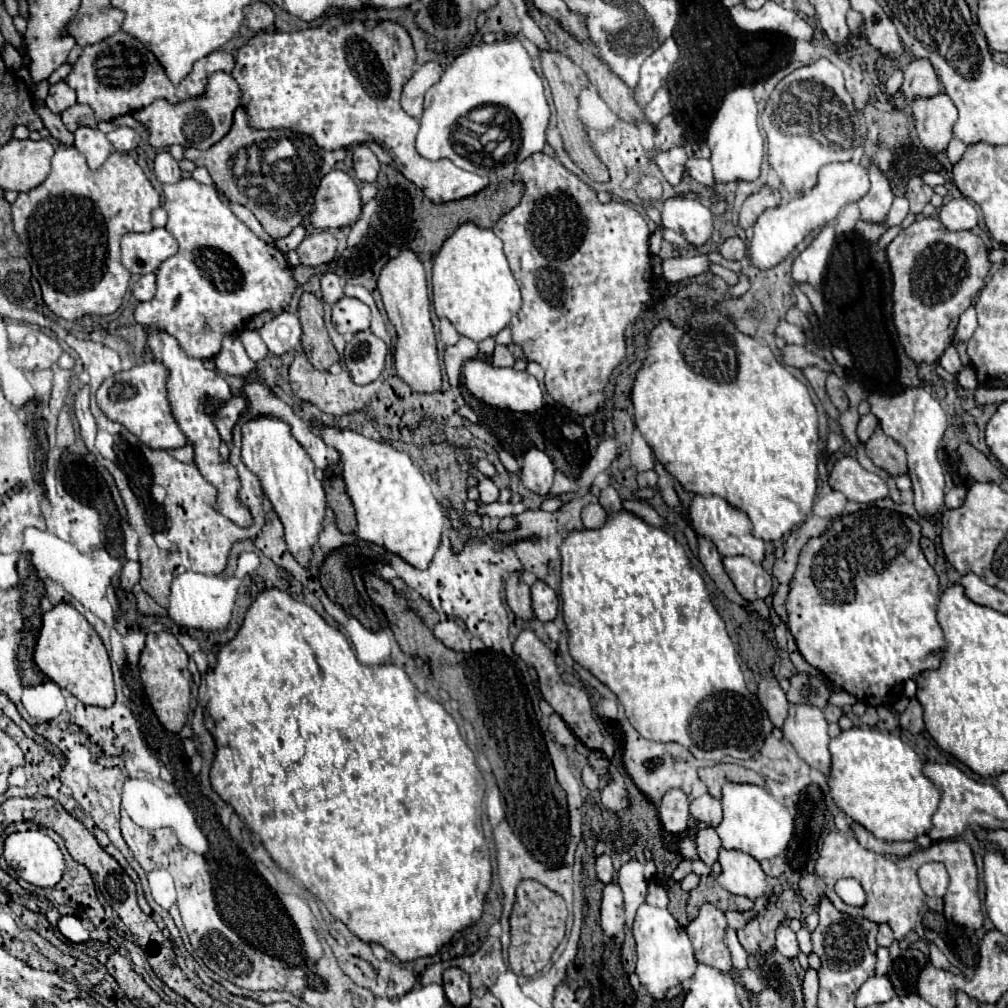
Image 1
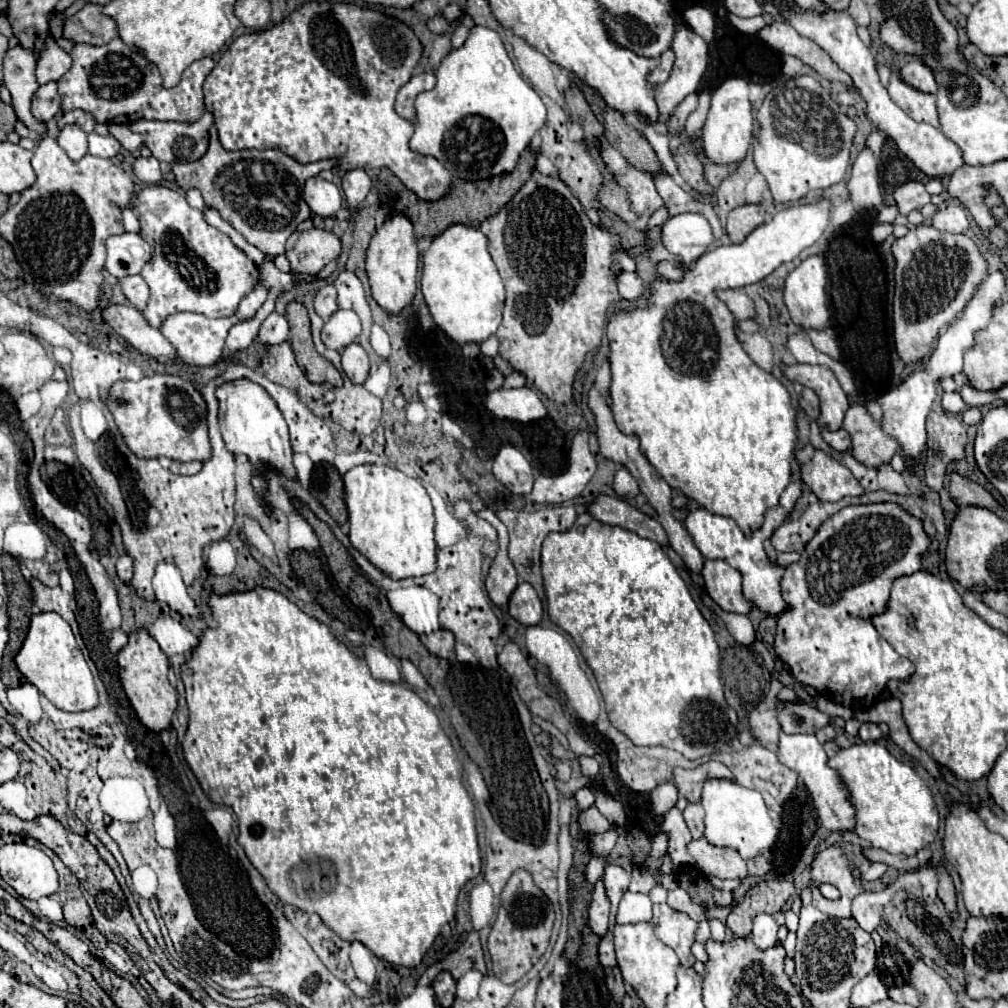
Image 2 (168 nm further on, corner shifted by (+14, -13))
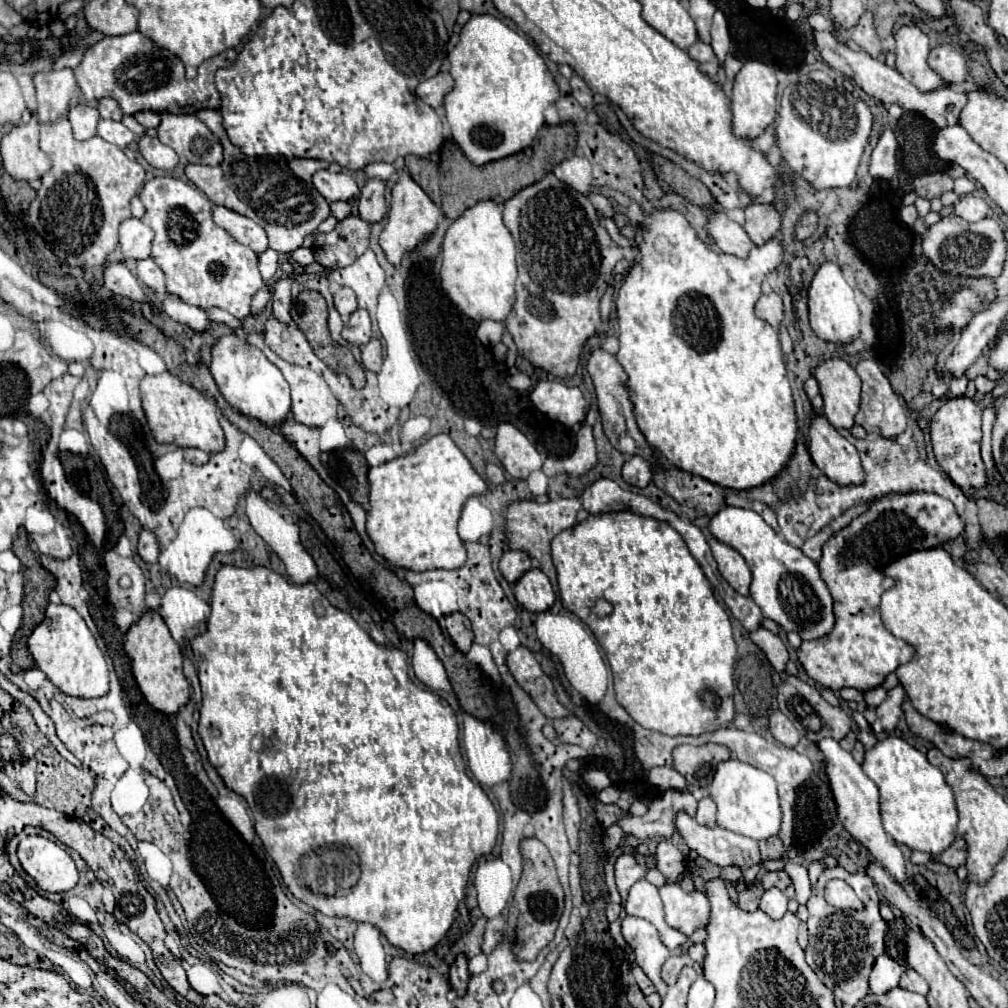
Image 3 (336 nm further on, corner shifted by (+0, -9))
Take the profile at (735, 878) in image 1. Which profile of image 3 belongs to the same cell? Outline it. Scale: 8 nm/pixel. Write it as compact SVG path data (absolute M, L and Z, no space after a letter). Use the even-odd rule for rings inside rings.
M685 811L677 813L677 831L689 849L719 867L739 865L743 871L759 863L759 845L751 837L731 833L723 827L701 827Z

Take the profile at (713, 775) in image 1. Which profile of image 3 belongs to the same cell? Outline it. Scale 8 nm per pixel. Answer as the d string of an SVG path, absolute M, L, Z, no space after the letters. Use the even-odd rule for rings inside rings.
M717 743L705 745L679 745L673 749L673 767L693 787L705 787L711 783L719 761L729 759L729 749Z

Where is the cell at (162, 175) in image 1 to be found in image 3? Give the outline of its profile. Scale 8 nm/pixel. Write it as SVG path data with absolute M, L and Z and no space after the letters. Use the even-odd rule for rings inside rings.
M143 135L139 139L139 151L147 159L149 165L159 167L159 169L173 169L177 165L177 161L179 161L177 153L171 147L163 145L157 137Z

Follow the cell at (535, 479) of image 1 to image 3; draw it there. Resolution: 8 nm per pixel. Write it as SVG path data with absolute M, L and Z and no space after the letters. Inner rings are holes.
M511 423L497 425L495 455L513 479L527 479L543 463L535 445Z

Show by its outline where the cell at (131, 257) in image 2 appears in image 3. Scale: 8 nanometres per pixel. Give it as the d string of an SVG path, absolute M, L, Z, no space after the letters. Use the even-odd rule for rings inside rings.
M129 217L119 227L119 243L123 249L123 255L127 259L143 259L151 255L151 227L141 223L141 219Z

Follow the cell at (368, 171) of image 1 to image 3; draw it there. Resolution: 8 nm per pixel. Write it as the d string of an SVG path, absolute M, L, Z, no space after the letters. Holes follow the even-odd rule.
M379 179L365 181L359 201L357 201L357 209L359 209L361 219L365 219L367 223L379 223L385 217L387 205L385 205L383 193L385 193L383 181L379 181Z

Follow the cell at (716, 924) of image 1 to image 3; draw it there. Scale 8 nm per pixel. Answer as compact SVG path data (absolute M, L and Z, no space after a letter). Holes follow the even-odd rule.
M677 883L665 885L659 889L665 905L665 921L679 929L685 935L691 935L695 929L707 923L707 897L699 891L685 893Z

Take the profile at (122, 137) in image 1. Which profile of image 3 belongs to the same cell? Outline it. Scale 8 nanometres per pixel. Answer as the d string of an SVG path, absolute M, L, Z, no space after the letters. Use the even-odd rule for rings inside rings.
M99 119L97 135L119 147L127 147L135 139L135 135L121 121L107 121L107 119Z

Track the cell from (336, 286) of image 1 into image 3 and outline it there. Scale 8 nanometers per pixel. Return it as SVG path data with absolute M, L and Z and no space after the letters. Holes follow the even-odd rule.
M341 287L335 293L335 309L341 313L343 319L347 319L355 309L357 309L357 297L355 291L349 287Z

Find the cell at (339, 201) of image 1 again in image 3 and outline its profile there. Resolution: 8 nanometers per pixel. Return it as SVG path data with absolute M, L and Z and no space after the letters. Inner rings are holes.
M317 171L313 175L315 189L329 201L347 201L359 195L359 187L355 179L347 173L331 173L331 171Z

